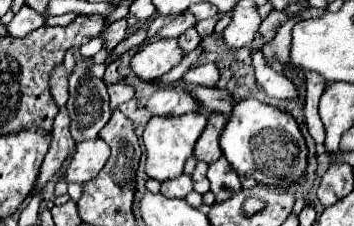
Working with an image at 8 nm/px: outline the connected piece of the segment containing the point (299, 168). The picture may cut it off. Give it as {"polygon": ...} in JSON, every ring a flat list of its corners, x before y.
{"polygon":[[256,98,242,100,234,106,226,130,220,136,224,158,242,178,254,178,258,184,272,188,290,188,306,180,308,148,296,120,276,106,262,104]]}

